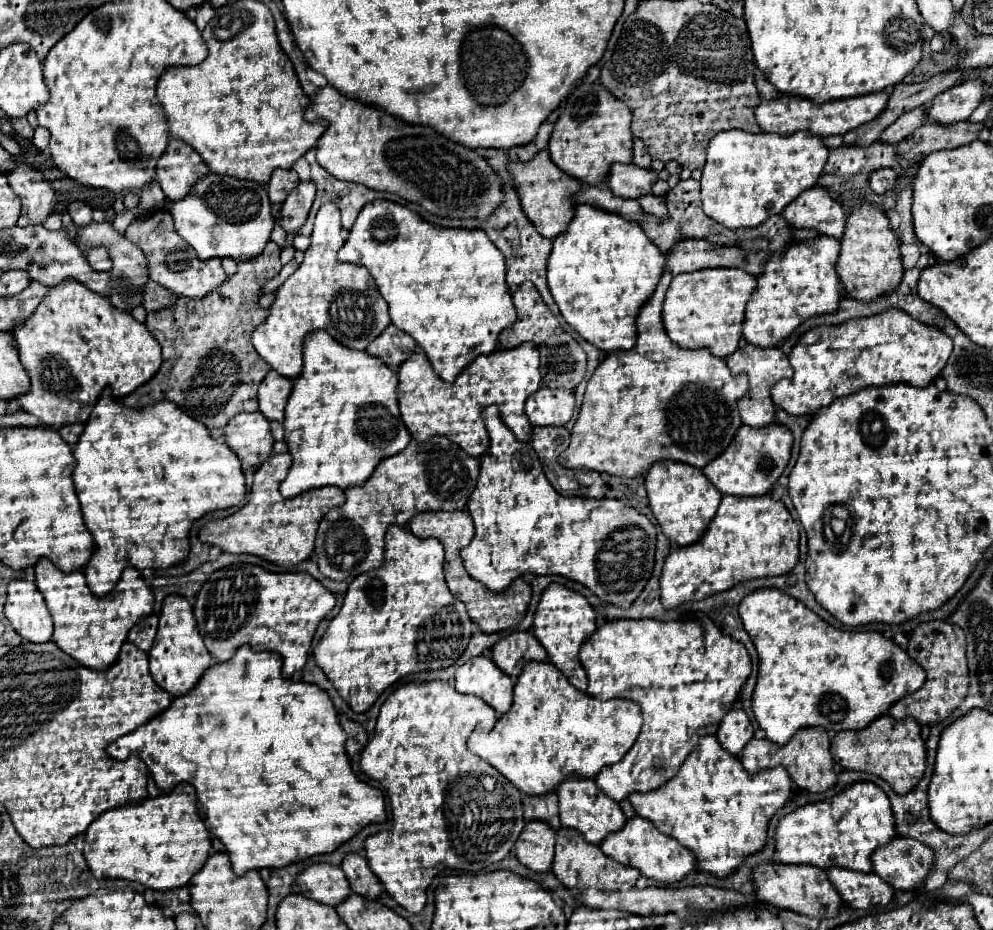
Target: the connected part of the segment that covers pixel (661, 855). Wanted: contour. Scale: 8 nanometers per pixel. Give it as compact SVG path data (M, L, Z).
M636 816L628 820L620 832L606 836L600 848L604 854L614 858L616 862L638 868L642 876L652 878L656 882L664 882L664 884L676 884L696 868L694 854L690 854L690 850L684 850L684 846L678 846L678 842L674 842L672 838L666 838L666 834L654 830L650 822L646 822L644 818L636 818Z

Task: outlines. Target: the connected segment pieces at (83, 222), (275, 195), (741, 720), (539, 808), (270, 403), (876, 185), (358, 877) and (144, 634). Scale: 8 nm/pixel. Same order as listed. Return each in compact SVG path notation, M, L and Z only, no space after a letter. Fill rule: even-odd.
M72 202L68 206L68 214L76 226L88 226L92 222L92 208L84 202Z
M274 170L270 182L268 182L268 196L272 204L282 204L286 196L298 186L300 178L296 170Z
M740 708L730 710L726 718L722 718L716 738L724 750L728 750L732 756L738 756L742 748L754 738L754 728L750 726L746 712Z
M546 794L546 798L524 796L522 798L522 808L524 808L524 818L526 820L546 822L552 830L562 828L560 818L558 818L558 798L556 798L556 794Z
M270 372L258 390L258 402L260 402L260 412L268 420L284 420L284 408L286 402L292 394L292 380L280 376L278 372Z
M892 168L876 170L876 172L870 174L870 188L876 194L884 194L886 190L890 190L890 188L896 186L896 178L898 178L898 174Z
M348 854L346 860L342 862L342 870L346 878L350 880L352 892L360 894L368 900L378 900L382 894L382 884L376 878L376 874L370 870L368 862L360 854Z
M152 614L152 616L144 618L142 622L138 622L138 624L130 630L128 640L130 640L132 644L136 644L140 650L148 652L148 650L152 648L154 638L156 638L156 628L158 628L158 616Z

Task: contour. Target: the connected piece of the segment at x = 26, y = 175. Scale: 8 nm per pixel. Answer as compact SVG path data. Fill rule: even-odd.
M16 162L16 170L8 174L12 190L22 198L22 212L18 224L44 224L56 210L56 192L44 180L42 172Z

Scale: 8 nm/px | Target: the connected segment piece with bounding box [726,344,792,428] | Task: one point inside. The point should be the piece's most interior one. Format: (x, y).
(764, 367)

